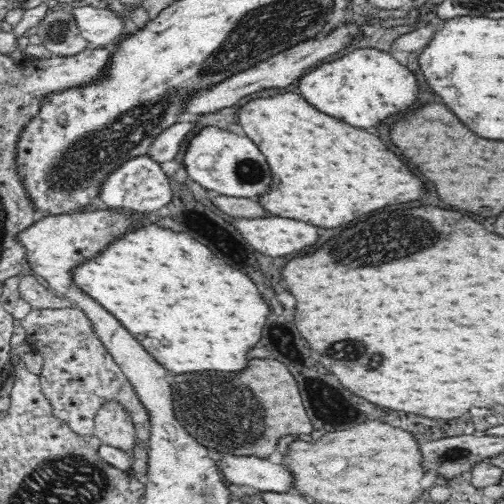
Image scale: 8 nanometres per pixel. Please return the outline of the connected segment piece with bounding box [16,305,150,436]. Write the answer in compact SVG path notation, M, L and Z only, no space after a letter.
M75 305L56 310L32 308L16 323L26 331L26 342L33 353L44 359L39 381L52 405L52 415L67 424L78 436L92 436L94 418L98 410L109 401L122 405L134 423L148 425L150 415L140 403L132 383L127 379L119 364L106 350L93 332L90 319Z

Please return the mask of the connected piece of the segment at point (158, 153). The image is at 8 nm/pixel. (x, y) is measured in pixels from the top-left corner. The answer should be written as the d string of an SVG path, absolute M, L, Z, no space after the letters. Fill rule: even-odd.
M181 122L165 128L150 145L146 154L152 160L161 164L169 164L174 161L176 154L180 152L180 146L186 144L190 134L194 132L194 122Z

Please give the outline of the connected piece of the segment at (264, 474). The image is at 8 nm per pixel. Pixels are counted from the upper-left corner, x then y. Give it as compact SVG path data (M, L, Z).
M222 453L222 458L217 462L219 471L223 474L228 483L242 486L244 489L257 490L258 492L293 492L293 476L287 466L273 464L264 457L257 456L236 456Z

